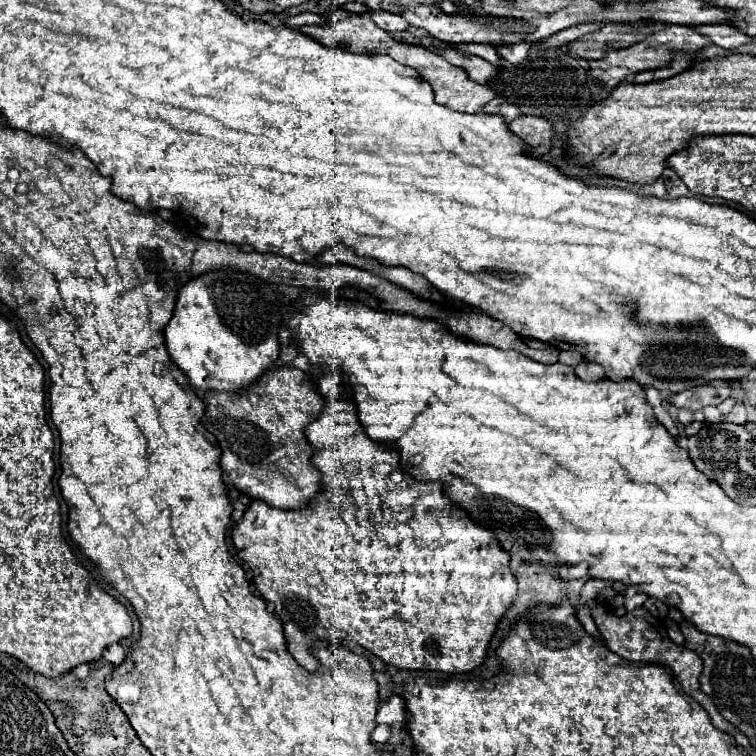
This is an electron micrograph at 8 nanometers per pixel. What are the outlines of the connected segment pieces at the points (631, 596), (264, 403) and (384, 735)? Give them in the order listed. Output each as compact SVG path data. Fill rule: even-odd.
M627 587L627 593L625 593L625 609L627 611L633 611L637 607L641 607L645 603L647 595L645 593L639 593L635 587Z
M271 367L259 377L259 381L251 383L239 393L207 393L205 403L207 407L201 421L207 427L207 431L215 435L221 447L219 465L223 469L225 483L237 487L239 491L255 499L263 499L271 507L281 509L301 509L311 501L311 497L315 497L315 493L321 487L321 473L315 471L315 467L311 465L313 449L309 449L303 431L323 411L323 397L317 393L317 389L303 371L295 367Z
M377 725L377 727L373 729L373 733L371 733L371 743L383 745L383 743L389 739L389 735L391 735L391 729L389 729L387 725Z

